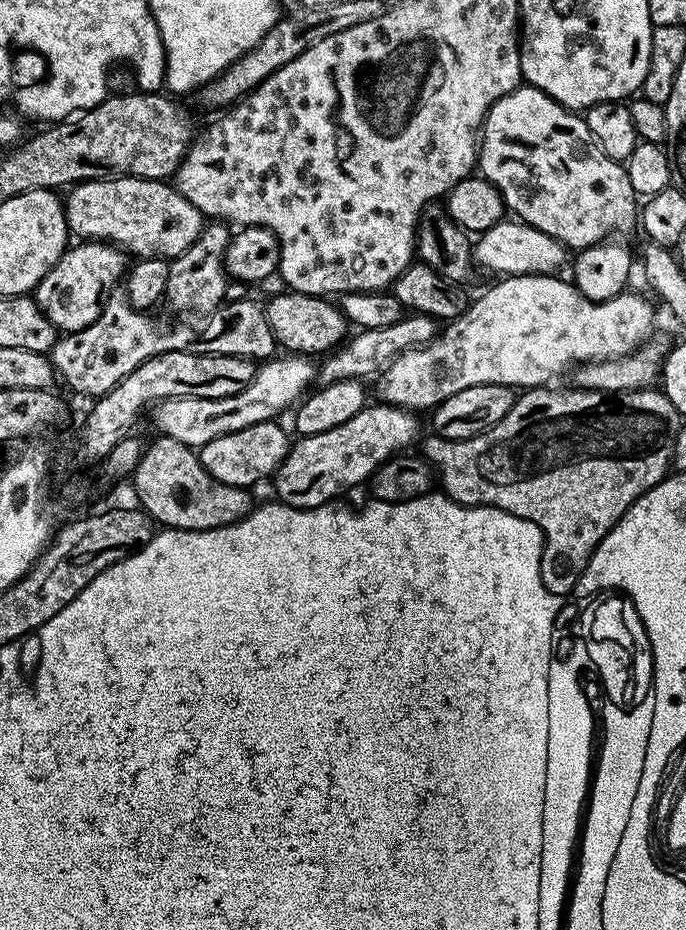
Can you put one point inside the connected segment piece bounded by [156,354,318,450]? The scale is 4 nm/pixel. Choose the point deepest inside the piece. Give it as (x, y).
(278, 383)

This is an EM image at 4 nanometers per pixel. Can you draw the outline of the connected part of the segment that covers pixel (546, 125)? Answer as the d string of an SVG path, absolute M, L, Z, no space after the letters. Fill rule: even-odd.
M531 86L515 88L494 102L484 117L482 139L478 144L478 172L489 180L487 183L495 189L505 209L513 217L519 218L531 228L550 234L569 249L581 250L611 237L615 228L631 220L633 223L638 216L638 197L630 186L628 169L621 161L610 159L595 143L584 144L583 135L571 136L560 129L567 122L568 116L565 109L538 89ZM515 116L520 119L520 124L512 121Z

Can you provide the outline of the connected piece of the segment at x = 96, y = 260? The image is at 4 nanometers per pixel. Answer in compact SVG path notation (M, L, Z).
M80 242L69 247L58 262L34 289L36 304L47 314L48 320L61 333L77 332L99 318L108 303L116 283L126 276L125 253L111 242Z

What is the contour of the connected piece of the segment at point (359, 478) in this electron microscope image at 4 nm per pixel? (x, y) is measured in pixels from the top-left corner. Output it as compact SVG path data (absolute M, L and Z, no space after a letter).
M376 402L376 405L366 406L350 422L338 426L334 430L326 430L326 434L314 434L296 441L289 447L288 456L280 463L274 473L276 492L281 501L292 508L317 508L323 504L335 501L339 492L348 492L355 484L367 481L380 465L391 460L393 456L403 453L404 448L416 436L420 424L416 421L417 413L406 408L397 408L395 404Z

